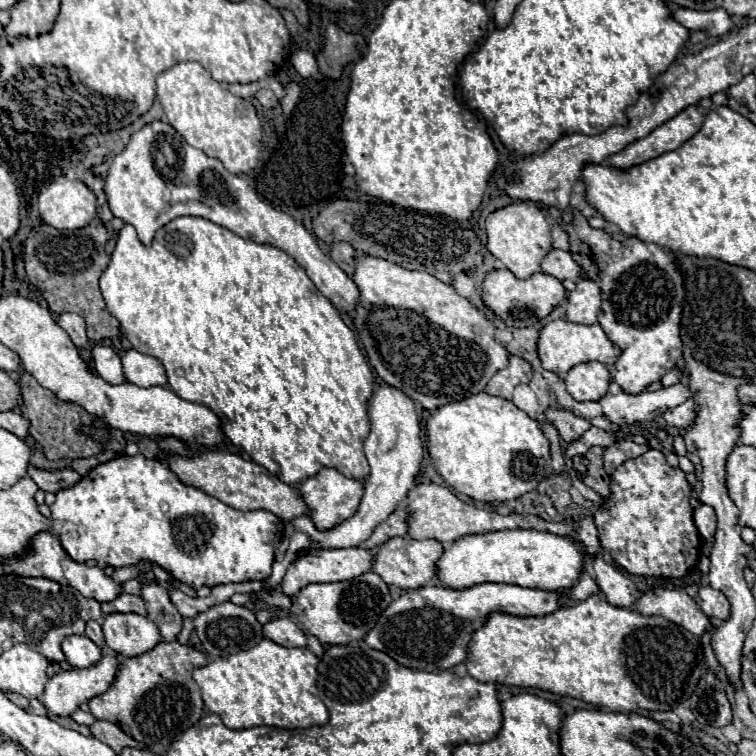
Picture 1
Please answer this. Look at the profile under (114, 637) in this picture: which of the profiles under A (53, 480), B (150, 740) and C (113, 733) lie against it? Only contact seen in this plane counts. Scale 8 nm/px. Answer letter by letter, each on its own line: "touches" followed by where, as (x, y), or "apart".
A: apart
B: touches (141, 654)
C: apart

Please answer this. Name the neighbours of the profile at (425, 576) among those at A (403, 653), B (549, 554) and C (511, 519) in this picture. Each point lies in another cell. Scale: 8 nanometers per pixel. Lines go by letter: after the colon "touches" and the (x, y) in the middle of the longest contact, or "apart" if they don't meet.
A: touches (416, 587)
B: touches (437, 560)
C: touches (426, 539)

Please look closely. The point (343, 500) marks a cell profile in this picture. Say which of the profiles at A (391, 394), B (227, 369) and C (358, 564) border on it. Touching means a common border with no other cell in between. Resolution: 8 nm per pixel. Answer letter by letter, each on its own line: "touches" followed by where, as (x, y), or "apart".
A: touches (338, 523)
B: touches (335, 469)
C: apart

